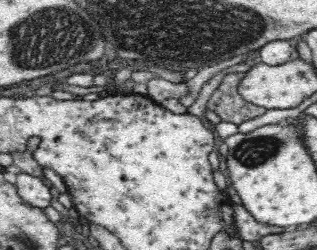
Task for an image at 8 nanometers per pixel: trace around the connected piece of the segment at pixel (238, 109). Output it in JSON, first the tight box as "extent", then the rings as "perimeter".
{"extent":[207,72,268,125],"perimeter":[[[243,72],[227,73],[208,99],[207,107],[219,116],[222,122],[240,125],[258,119],[268,111],[242,98],[238,85],[244,76]]]}

